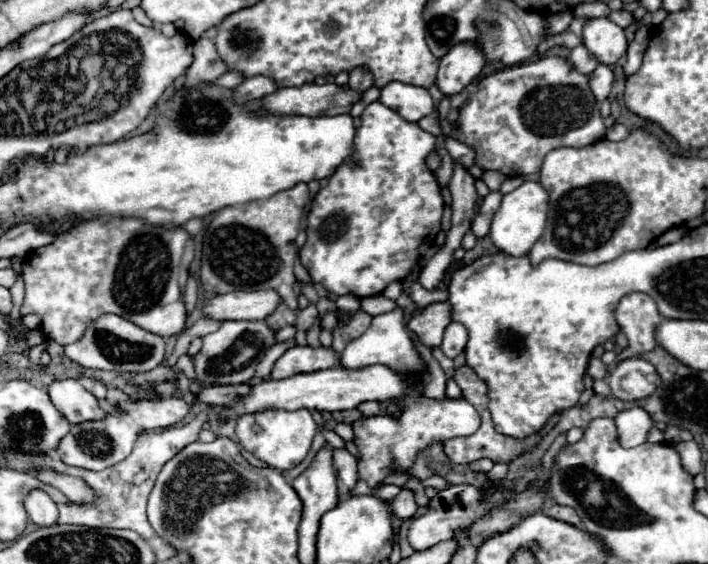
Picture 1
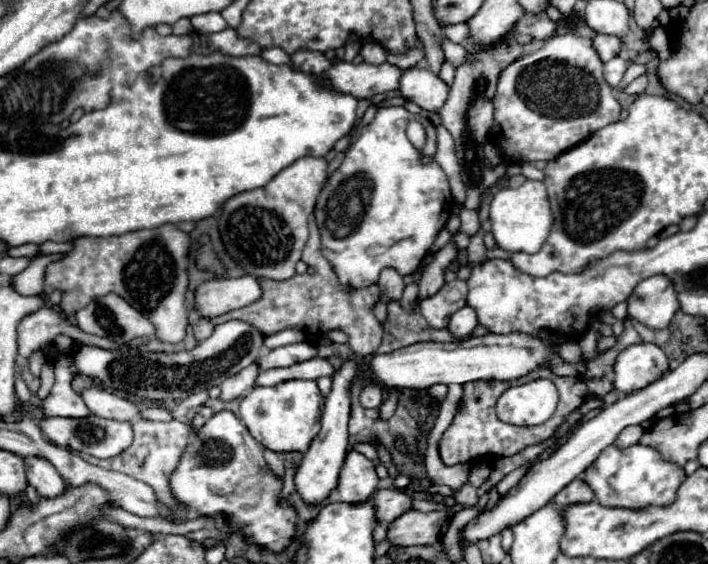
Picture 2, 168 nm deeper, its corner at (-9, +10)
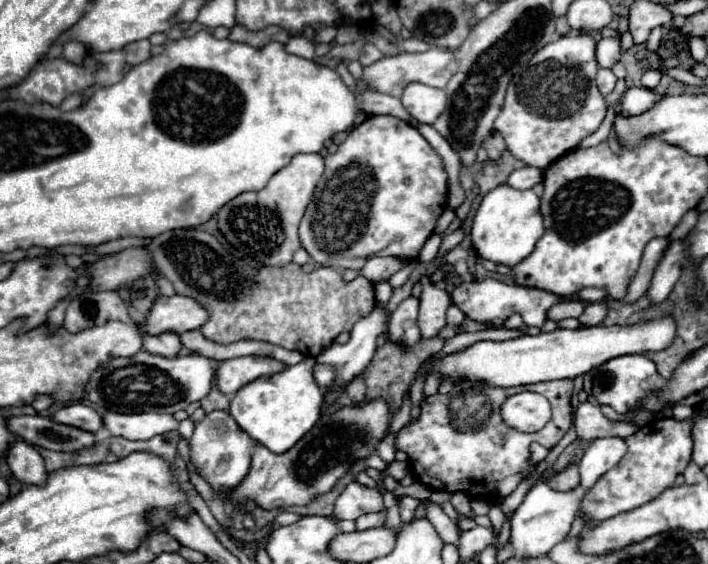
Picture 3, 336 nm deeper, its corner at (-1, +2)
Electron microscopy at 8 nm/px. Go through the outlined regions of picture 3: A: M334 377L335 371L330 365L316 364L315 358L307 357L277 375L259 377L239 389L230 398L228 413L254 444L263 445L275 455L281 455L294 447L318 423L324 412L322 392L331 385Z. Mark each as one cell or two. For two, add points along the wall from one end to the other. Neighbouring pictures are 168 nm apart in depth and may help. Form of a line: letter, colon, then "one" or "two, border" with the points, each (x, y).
A: two, border (316, 364), (311, 369), (312, 377), (323, 390)

